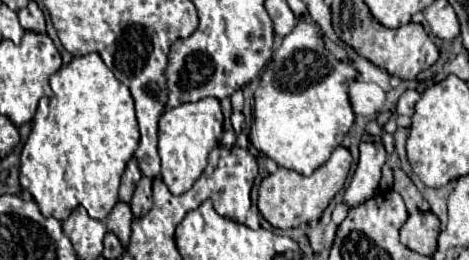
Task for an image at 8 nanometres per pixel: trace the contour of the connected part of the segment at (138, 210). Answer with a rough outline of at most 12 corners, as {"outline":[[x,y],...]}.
{"outline":[[142,176],[132,202],[134,218],[152,208],[152,180]]}

